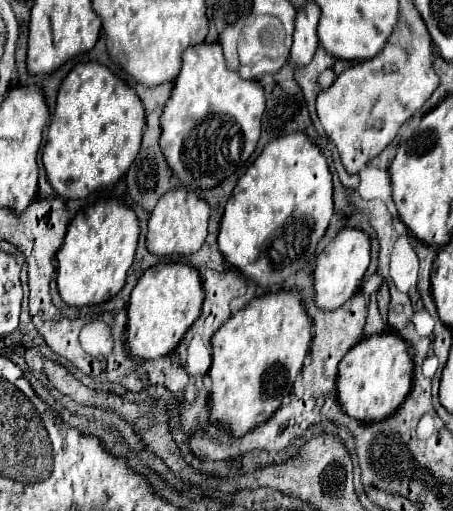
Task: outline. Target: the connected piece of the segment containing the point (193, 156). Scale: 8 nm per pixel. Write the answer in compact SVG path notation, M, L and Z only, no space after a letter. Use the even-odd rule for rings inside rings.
M219 43L187 47L181 73L175 79L171 97L161 115L161 151L185 185L211 189L233 175L233 169L251 157L259 141L263 111L263 87L231 71Z

